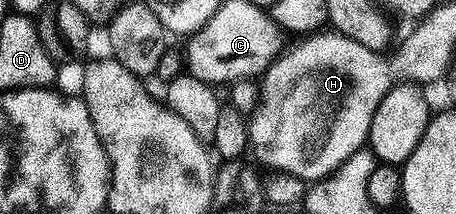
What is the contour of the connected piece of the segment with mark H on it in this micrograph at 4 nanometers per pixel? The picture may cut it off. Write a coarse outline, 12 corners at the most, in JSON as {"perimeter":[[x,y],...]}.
{"perimeter":[[334,29],[267,66],[249,151],[318,181],[364,150],[386,54]]}

